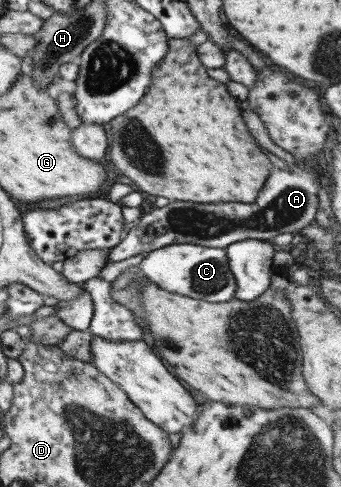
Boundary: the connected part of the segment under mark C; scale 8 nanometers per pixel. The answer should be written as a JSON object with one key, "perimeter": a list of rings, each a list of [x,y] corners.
{"perimeter":[[[183,242],[148,251],[138,264],[138,269],[149,281],[171,293],[211,303],[223,303],[232,300],[237,289],[229,262],[226,249]]]}

